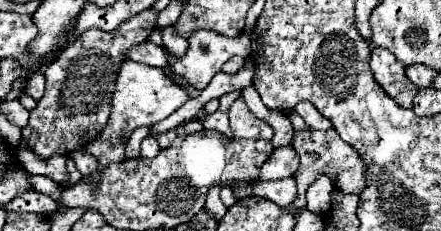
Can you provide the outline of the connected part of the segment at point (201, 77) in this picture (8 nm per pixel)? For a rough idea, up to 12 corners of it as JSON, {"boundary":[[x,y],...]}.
{"boundary":[[198,29],[170,71],[202,91],[230,57],[250,55],[250,35]]}

